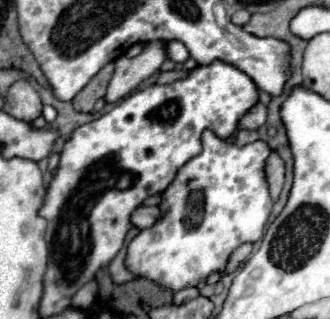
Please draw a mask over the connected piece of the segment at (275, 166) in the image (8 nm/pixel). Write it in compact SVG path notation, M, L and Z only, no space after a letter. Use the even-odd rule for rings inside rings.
M272 152L272 156L268 158L266 176L268 176L268 184L270 184L270 196L276 202L280 196L280 190L284 186L284 162L276 152Z

